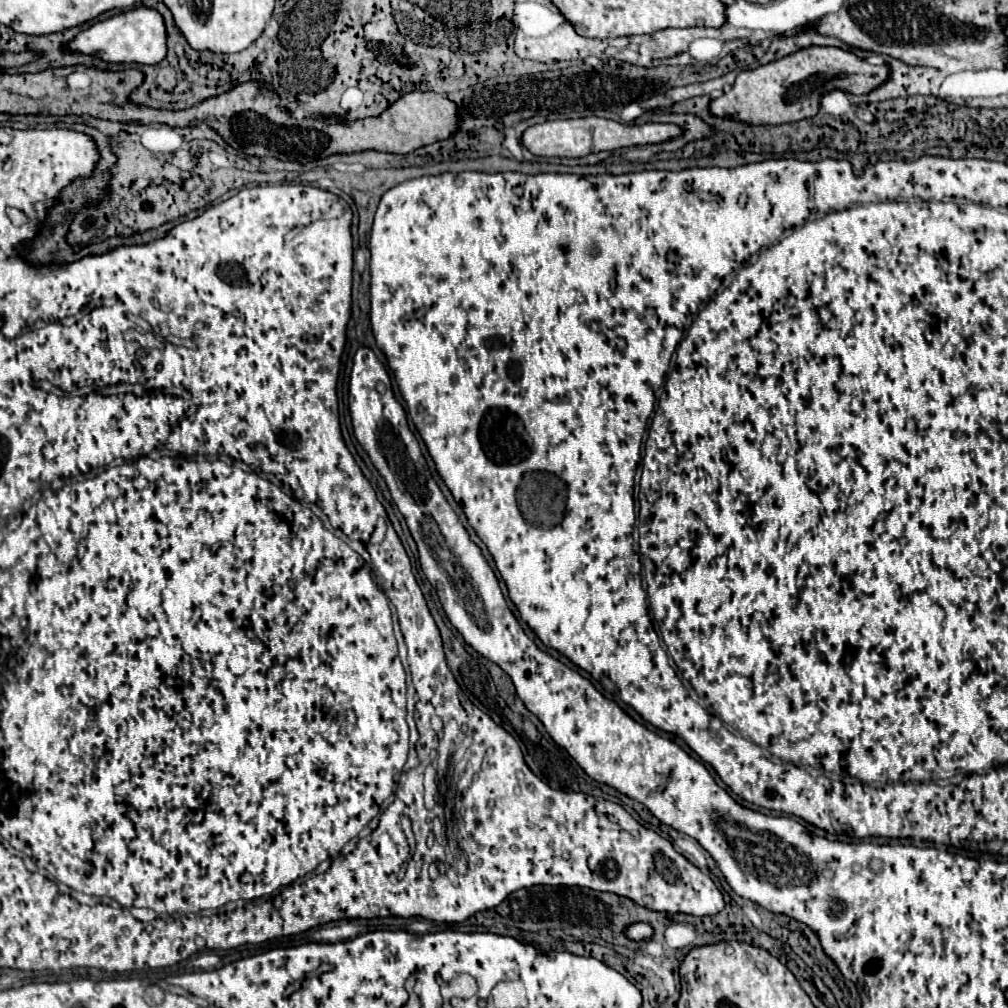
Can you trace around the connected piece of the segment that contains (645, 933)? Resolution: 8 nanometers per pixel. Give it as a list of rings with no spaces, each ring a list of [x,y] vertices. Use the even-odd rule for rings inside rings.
[[[635,923],[635,925],[631,925],[631,929],[627,929],[627,937],[633,939],[633,941],[649,939],[651,935],[653,935],[653,929],[647,923]]]

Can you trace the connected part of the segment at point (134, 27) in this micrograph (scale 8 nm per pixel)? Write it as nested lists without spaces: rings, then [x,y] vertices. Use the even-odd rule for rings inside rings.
[[[135,7],[125,13],[117,13],[105,21],[99,21],[83,29],[71,43],[71,51],[97,55],[109,63],[141,63],[157,65],[167,57],[167,27],[165,19],[157,9]]]

